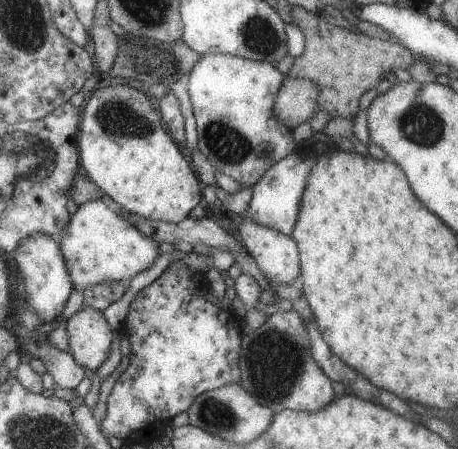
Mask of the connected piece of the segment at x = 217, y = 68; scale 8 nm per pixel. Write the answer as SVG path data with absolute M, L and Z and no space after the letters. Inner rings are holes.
M206 54L187 76L197 149L214 170L232 177L241 188L251 187L269 167L294 152L292 131L272 115L274 98L285 78L273 64L230 54Z

